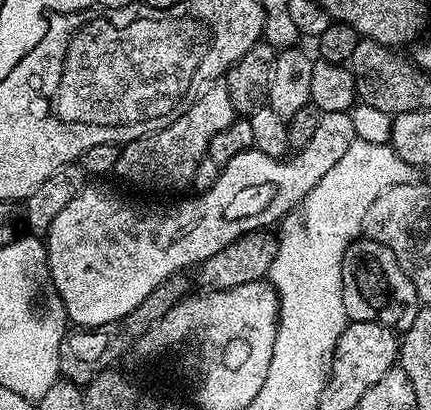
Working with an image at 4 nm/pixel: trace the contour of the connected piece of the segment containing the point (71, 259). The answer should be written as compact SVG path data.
M349 112L322 113L317 118L311 140L292 155L290 166L281 166L285 164L278 164L256 148L241 150L228 159L226 166L224 163L220 167L217 179L209 188L194 193L194 198L185 198L174 206L161 206L158 210L132 206L92 184L78 190L71 204L66 204L59 216L51 220L51 228L47 231L47 274L53 277L56 297L61 299L68 321L77 328L92 328L119 320L127 316L127 312L139 308L163 280L182 273L186 269L184 266L196 267L215 256L215 252L227 248L227 244L239 240L239 236L276 227L311 192L311 188L319 184L356 138Z

